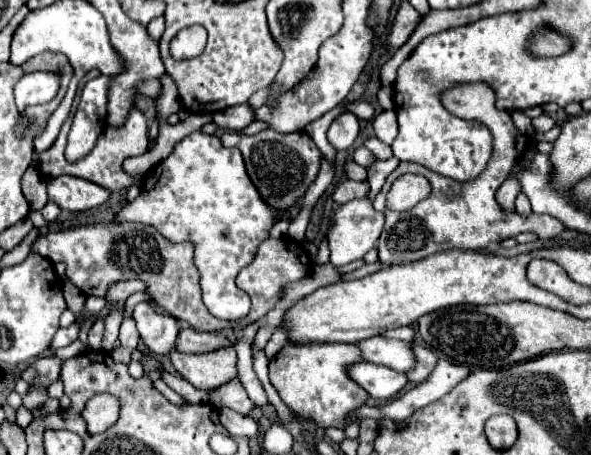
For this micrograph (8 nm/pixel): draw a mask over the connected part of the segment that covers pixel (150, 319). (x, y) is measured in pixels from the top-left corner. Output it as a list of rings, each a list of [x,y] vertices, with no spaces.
[[[139,303],[133,311],[133,319],[143,343],[153,355],[163,357],[177,351],[177,337],[181,327],[173,317],[155,313],[149,303]]]

